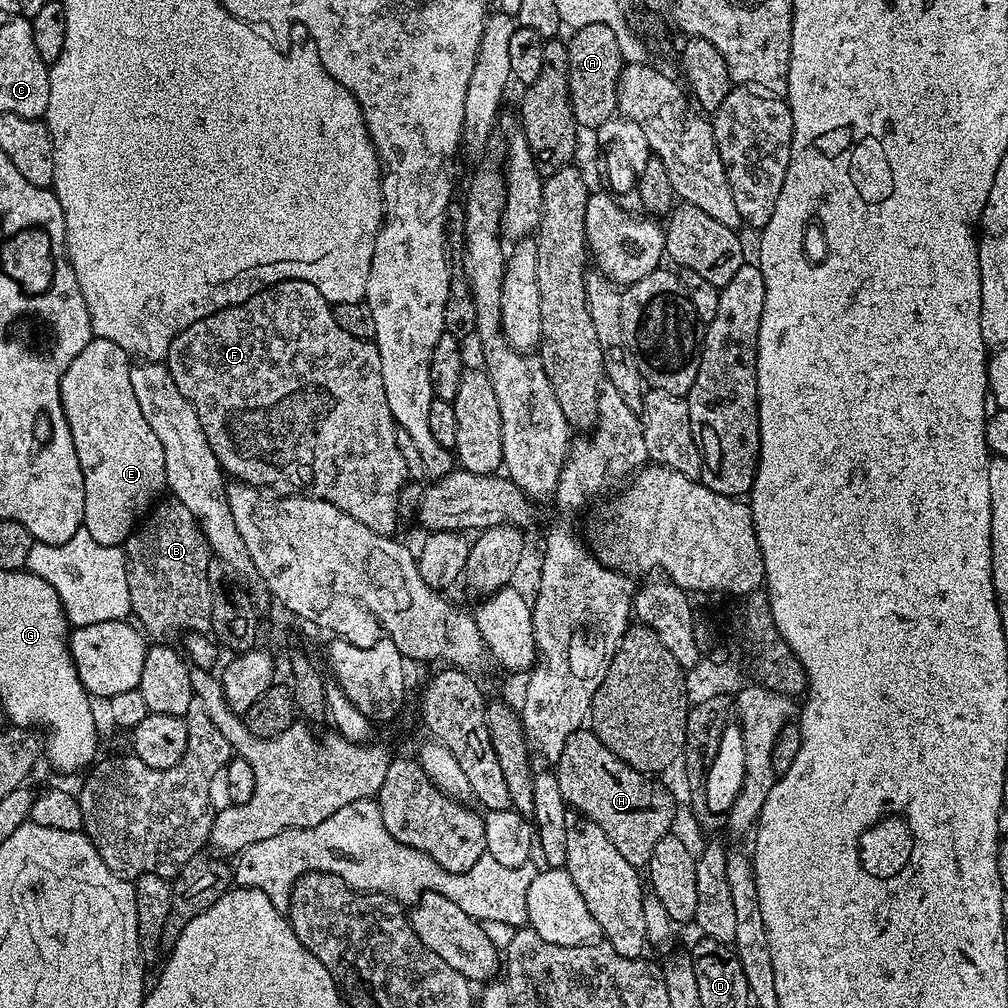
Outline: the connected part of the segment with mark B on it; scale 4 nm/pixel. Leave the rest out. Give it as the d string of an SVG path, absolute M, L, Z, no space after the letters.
M163 497L147 516L124 543L131 615L137 616L139 627L156 642L171 641L179 632L203 633L210 624L208 570L212 551L208 540L193 514L176 497Z

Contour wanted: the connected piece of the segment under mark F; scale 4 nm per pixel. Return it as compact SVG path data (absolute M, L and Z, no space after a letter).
M279 280L270 284L229 308L218 310L182 330L172 339L168 348L166 363L174 378L174 386L182 390L182 398L194 406L198 414L198 422L202 422L202 430L210 442L210 450L218 458L220 467L233 481L247 484L257 490L273 488L276 494L296 494L303 490L318 500L325 500L338 510L350 514L362 526L374 530L380 536L395 533L396 515L400 512L400 491L404 488L406 473L404 459L398 450L396 438L396 419L390 414L390 406L386 402L386 386L382 382L382 358L372 340L356 338L354 334L346 334L342 326L338 326L333 305L310 282L305 280Z

